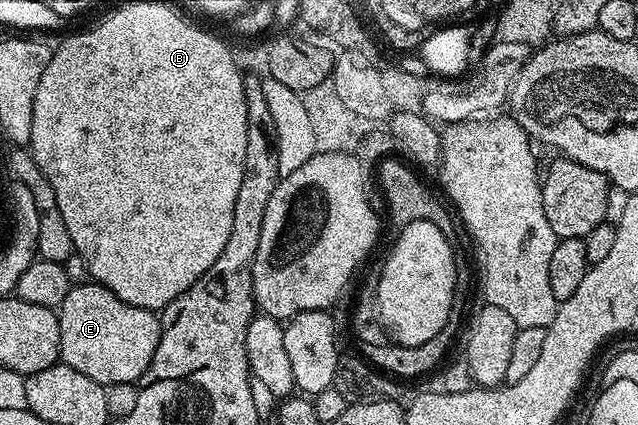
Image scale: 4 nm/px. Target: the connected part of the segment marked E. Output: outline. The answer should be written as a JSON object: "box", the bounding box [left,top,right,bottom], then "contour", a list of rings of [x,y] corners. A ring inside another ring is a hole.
{"box":[56,280,162,385],"contour":[[[91,280],[82,286],[71,285],[56,313],[60,324],[61,361],[100,385],[137,383],[148,364],[152,364],[162,331],[155,311],[136,308]]]}

